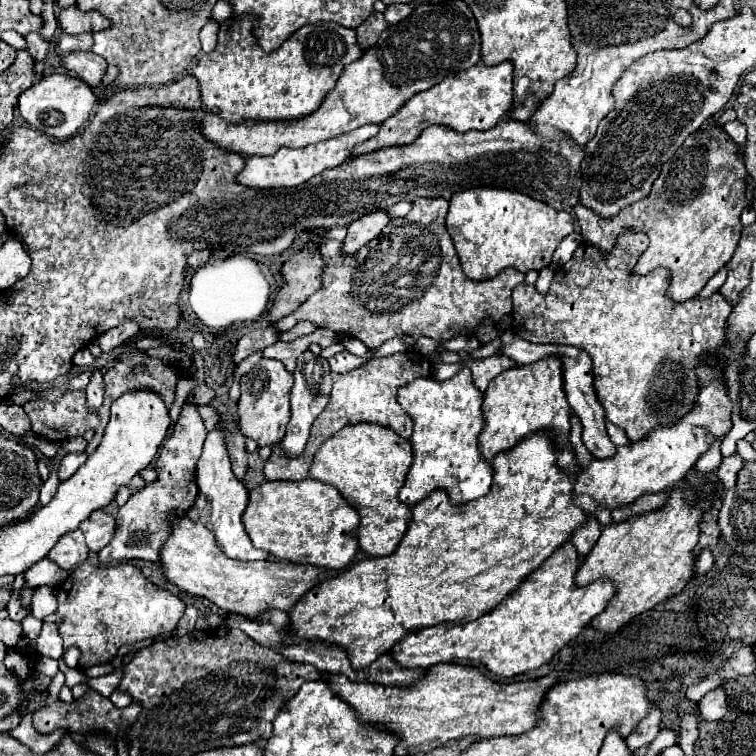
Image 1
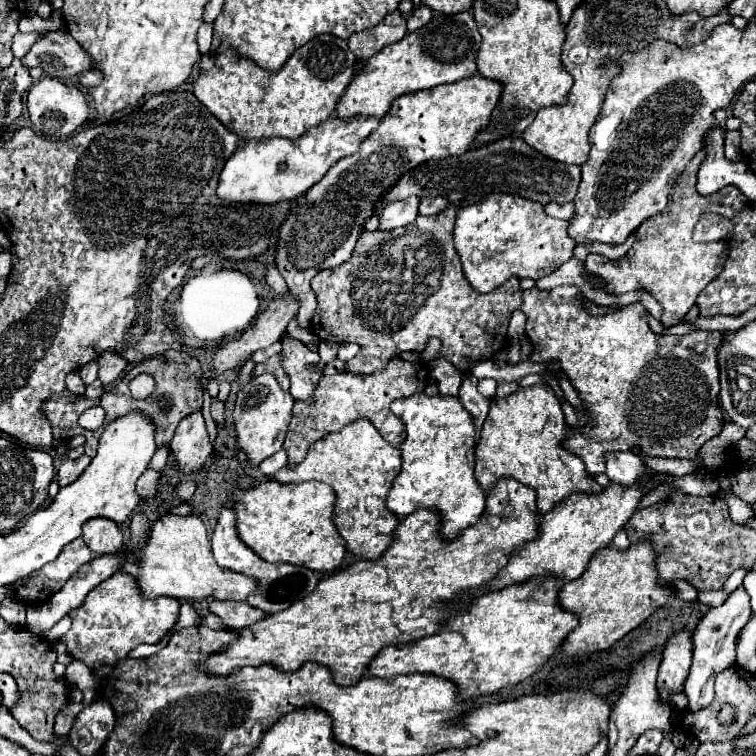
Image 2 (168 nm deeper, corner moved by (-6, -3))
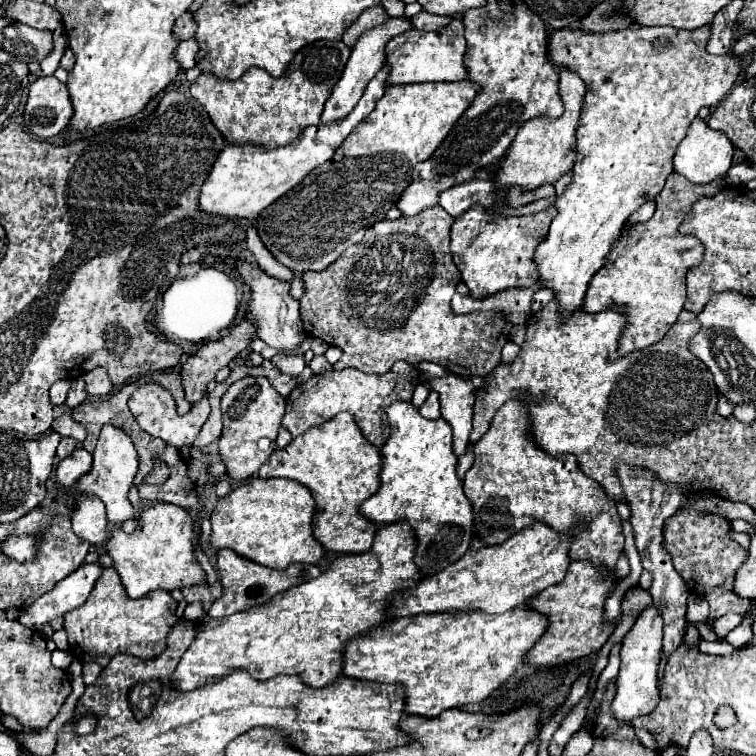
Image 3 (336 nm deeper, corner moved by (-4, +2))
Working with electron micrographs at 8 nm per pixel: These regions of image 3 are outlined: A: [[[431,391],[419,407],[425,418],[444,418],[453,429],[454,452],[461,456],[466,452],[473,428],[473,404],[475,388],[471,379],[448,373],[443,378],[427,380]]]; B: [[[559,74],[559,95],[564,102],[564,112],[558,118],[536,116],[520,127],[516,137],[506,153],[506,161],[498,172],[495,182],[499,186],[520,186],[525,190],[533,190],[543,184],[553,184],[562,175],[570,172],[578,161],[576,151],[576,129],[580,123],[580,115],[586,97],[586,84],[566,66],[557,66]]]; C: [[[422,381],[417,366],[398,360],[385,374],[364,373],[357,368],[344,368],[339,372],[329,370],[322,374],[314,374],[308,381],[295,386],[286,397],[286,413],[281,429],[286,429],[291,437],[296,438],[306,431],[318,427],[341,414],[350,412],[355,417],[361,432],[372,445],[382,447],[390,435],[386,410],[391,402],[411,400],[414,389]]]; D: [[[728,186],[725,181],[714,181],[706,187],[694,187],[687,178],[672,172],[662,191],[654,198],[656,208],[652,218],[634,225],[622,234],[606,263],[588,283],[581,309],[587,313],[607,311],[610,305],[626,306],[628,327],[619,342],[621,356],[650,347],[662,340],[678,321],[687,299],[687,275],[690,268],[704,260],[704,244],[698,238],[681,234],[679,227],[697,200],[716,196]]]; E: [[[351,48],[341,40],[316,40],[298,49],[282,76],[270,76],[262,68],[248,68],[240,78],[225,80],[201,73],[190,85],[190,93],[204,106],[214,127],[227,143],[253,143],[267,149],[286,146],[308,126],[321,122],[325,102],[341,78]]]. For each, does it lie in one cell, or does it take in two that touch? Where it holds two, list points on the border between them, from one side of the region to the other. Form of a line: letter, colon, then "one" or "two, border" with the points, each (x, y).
A: two, border (431, 391), (434, 390), (439, 396), (441, 416)
B: one
C: one
D: one
E: one

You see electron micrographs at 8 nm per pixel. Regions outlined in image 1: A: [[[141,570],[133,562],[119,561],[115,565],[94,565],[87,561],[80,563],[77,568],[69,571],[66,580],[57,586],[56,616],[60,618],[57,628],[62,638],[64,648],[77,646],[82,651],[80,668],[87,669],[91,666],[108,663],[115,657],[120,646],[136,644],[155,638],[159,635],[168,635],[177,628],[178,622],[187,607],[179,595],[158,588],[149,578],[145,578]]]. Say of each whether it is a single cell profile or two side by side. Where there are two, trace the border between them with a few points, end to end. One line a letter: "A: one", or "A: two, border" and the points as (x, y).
A: one

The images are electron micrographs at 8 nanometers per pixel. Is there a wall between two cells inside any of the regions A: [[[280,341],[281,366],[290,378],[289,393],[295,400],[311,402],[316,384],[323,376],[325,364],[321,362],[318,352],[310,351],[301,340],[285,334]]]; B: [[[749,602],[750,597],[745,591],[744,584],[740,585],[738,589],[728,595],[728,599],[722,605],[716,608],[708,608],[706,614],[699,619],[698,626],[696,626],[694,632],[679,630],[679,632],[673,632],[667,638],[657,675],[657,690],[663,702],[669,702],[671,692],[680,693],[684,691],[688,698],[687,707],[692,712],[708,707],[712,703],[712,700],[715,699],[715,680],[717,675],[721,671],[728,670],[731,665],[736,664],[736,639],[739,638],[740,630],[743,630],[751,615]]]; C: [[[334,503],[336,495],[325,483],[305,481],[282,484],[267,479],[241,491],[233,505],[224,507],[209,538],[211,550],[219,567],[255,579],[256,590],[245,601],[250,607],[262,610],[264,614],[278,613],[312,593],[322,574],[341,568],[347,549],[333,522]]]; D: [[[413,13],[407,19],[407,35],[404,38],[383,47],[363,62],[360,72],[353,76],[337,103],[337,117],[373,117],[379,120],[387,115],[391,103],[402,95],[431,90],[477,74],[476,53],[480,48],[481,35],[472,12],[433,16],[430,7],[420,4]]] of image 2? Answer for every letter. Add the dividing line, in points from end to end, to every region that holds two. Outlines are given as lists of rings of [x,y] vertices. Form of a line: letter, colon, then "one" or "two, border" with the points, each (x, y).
A: one
B: two, border (692, 632), (690, 635), (692, 644), (690, 669), (683, 683), (683, 690)
C: two, border (233, 504), (237, 536), (248, 547), (270, 562), (303, 565), (318, 571), (321, 575)
D: two, border (433, 16), (425, 25), (407, 32)

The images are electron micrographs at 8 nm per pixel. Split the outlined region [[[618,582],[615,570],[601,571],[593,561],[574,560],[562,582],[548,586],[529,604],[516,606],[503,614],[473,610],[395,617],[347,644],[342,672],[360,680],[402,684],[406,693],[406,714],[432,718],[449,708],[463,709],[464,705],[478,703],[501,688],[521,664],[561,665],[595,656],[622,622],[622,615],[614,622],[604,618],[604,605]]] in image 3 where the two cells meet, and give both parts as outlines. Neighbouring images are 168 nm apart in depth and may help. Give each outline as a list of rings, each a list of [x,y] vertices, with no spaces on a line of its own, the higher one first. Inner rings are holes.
[[[571,561],[568,573],[562,582],[548,586],[529,602],[530,607],[546,615],[548,628],[542,638],[534,644],[534,649],[527,654],[525,663],[540,666],[561,665],[595,656],[622,622],[622,615],[614,622],[604,618],[604,605],[612,596],[618,582],[615,570],[601,571],[594,566],[593,561]]]
[[[529,604],[516,606],[503,614],[487,614],[487,612],[482,612],[482,610],[473,610],[461,612],[423,613],[417,614],[416,616],[395,617],[392,618],[391,621],[385,622],[381,628],[375,628],[363,637],[356,638],[356,640],[347,644],[343,655],[344,663],[342,672],[345,676],[360,680],[370,680],[387,684],[402,684],[406,693],[405,713],[432,718],[439,716],[441,712],[445,712],[446,710],[449,710],[449,708],[463,709],[464,705],[478,703],[485,698],[488,698],[490,694],[498,690],[498,688],[501,688],[506,681],[509,681],[509,679],[513,677],[514,672],[516,672],[521,664],[525,664],[527,654],[529,654],[530,650],[534,649],[534,644],[542,638],[542,635],[546,632],[546,628],[548,628],[546,615],[541,614],[539,610],[530,607]]]

